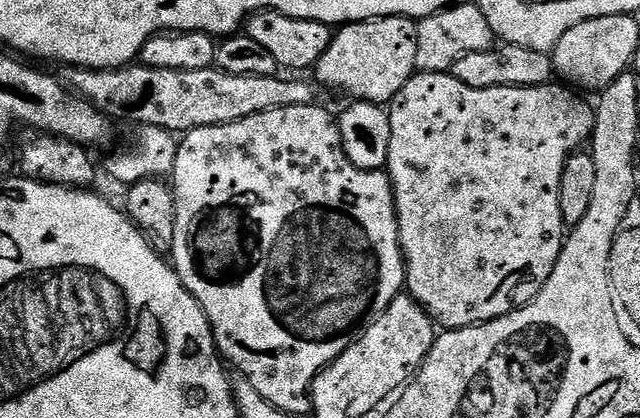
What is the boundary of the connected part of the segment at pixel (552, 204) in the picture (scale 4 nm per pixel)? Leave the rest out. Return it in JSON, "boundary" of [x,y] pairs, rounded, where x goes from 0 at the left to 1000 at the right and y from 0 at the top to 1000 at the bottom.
{"boundary":[[[650,172],[633,199],[633,208],[627,208],[627,218],[608,246],[608,268],[611,273],[611,333],[608,337],[608,380],[605,383],[603,416],[611,428],[611,445],[617,457],[617,502],[620,505],[620,533],[623,536],[623,579],[630,593],[630,620],[636,639],[636,670],[633,675],[634,699],[642,703],[644,715],[658,732],[673,756],[681,780],[691,782],[694,789],[725,787],[734,778],[748,778],[753,768],[769,768],[778,758],[795,754],[802,742],[814,737],[833,720],[839,703],[852,687],[852,677],[858,667],[858,658],[864,658],[864,639],[870,629],[870,620],[880,598],[883,574],[883,541],[880,517],[877,514],[877,419],[883,409],[883,395],[894,366],[903,366],[922,340],[923,318],[930,311],[930,266],[925,244],[909,242],[903,232],[897,211],[888,208],[884,201],[863,199],[859,203],[847,203],[838,213],[822,213],[820,208],[758,208],[756,213],[741,213],[727,199],[720,199],[720,189],[705,182],[703,172],[669,175]]]}

